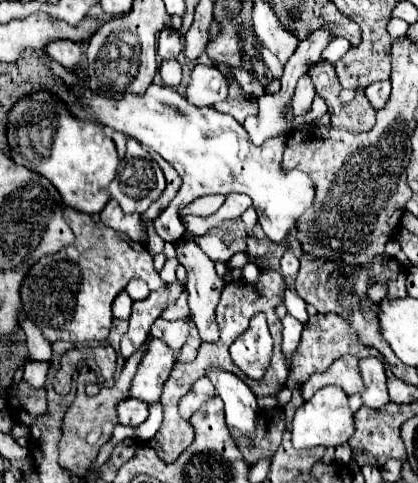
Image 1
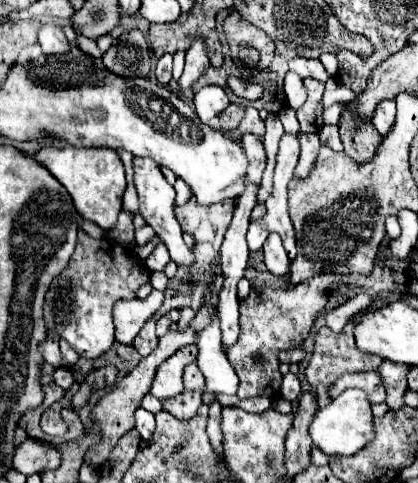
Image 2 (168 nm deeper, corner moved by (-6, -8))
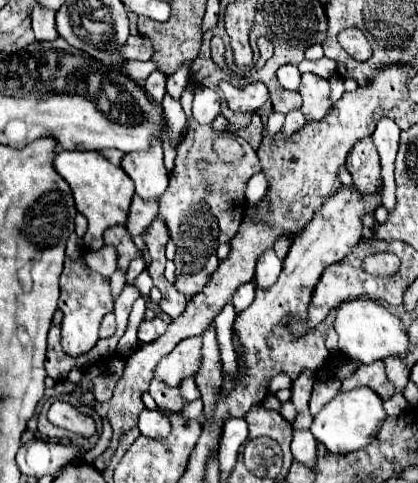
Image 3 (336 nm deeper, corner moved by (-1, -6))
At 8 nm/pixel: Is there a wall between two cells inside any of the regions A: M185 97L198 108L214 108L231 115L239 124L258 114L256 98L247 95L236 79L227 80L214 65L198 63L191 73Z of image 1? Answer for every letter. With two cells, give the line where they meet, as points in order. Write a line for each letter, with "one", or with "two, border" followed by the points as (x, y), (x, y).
A: two, border (229, 80), (227, 82), (226, 97), (211, 106)

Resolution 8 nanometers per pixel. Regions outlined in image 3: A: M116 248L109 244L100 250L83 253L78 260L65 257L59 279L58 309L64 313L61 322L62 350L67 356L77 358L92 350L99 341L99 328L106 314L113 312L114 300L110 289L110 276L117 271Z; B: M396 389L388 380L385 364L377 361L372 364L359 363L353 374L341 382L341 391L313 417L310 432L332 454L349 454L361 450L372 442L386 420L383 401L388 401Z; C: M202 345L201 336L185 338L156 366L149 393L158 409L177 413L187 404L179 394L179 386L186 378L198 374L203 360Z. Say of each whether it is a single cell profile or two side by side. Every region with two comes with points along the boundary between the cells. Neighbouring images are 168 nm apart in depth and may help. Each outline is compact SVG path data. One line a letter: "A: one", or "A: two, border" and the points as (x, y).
A: two, border (82, 255), (85, 263), (91, 269), (108, 279)
B: two, border (341, 391), (367, 386), (383, 400)
C: two, border (155, 377), (168, 385), (178, 387)

